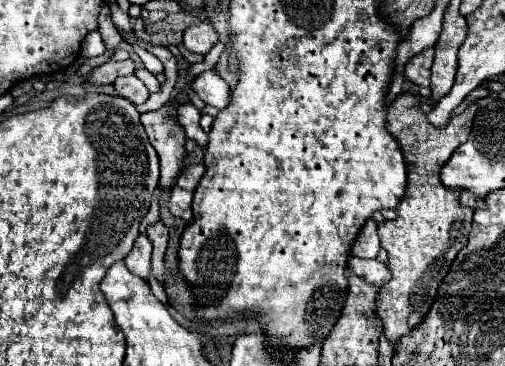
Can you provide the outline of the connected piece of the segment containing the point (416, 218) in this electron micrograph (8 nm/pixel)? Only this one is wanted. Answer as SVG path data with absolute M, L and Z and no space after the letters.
M402 92L386 112L386 130L396 138L406 158L408 172L406 194L396 208L398 218L382 224L378 230L382 248L388 252L388 268L392 272L392 280L378 292L376 316L382 320L384 336L392 346L396 346L402 336L408 336L426 318L440 282L444 280L460 248L468 242L474 214L470 208L460 208L460 192L452 192L442 186L440 168L448 162L452 152L462 142L466 142L472 128L472 118L478 108L468 106L460 116L454 116L446 128L434 128L418 106L420 96Z

